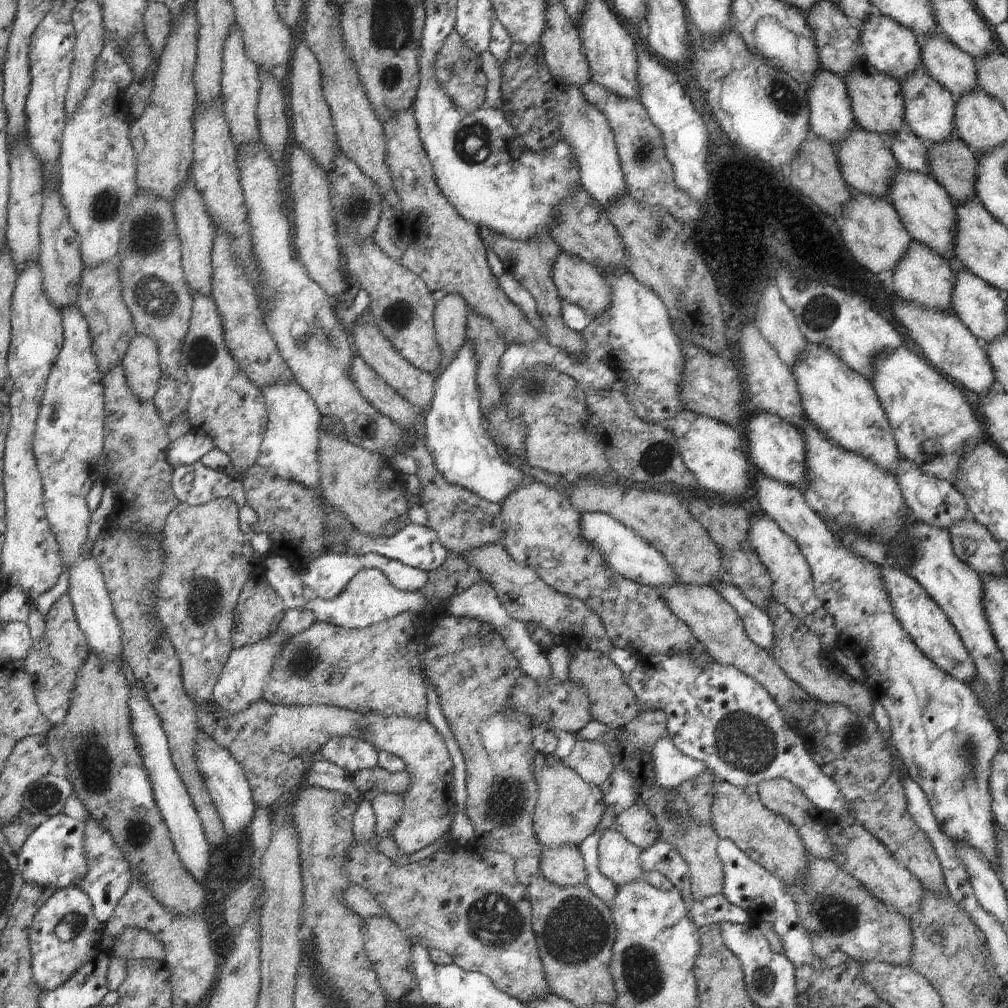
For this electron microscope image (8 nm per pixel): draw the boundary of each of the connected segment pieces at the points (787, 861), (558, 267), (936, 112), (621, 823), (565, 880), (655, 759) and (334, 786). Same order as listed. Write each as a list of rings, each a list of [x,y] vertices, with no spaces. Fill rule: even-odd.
[[[720,780],[714,781],[714,802],[712,804],[711,828],[719,839],[730,840],[750,860],[766,868],[784,885],[798,884],[808,870],[806,851],[798,830],[776,812],[768,810],[760,802],[759,791],[756,785],[736,787]]]
[[[560,251],[551,274],[561,298],[578,305],[590,319],[603,315],[608,308],[610,287],[597,268],[579,256]]]
[[[918,68],[916,72],[908,74],[900,84],[904,98],[905,125],[911,133],[924,139],[927,145],[940,144],[956,136],[956,130],[952,126],[956,112],[956,97],[952,93],[942,88],[924,68]]]
[[[635,804],[621,814],[617,814],[611,825],[612,830],[620,832],[630,844],[641,851],[648,850],[658,841],[658,824],[645,804]]]
[[[566,844],[560,848],[546,848],[542,850],[540,873],[548,882],[556,886],[586,885],[586,870],[584,860],[577,846]]]
[[[669,737],[652,744],[650,759],[656,788],[677,788],[706,770],[702,762],[680,752]]]
[[[326,760],[312,762],[306,768],[305,785],[318,786],[327,790],[346,794],[352,802],[359,802],[364,798],[354,784],[353,776]]]

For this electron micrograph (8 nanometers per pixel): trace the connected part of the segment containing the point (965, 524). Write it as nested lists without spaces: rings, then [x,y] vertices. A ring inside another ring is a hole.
[[[960,519],[948,530],[956,556],[979,575],[1007,574],[1003,565],[1004,547],[975,519]]]

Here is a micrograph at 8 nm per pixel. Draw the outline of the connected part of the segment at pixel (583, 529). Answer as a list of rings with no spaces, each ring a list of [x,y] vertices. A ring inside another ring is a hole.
[[[581,513],[580,532],[581,537],[602,555],[605,567],[614,574],[654,588],[679,582],[677,574],[665,558],[651,544],[613,516],[604,513]]]

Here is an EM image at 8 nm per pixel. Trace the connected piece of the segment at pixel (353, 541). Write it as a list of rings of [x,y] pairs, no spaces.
[[[409,522],[402,530],[391,537],[374,536],[372,538],[372,536],[366,536],[366,534],[362,534],[358,530],[352,530],[348,534],[348,542],[346,542],[346,555],[362,556],[367,553],[378,554],[430,573],[444,564],[447,551],[438,540],[436,532],[433,532],[429,527]]]

